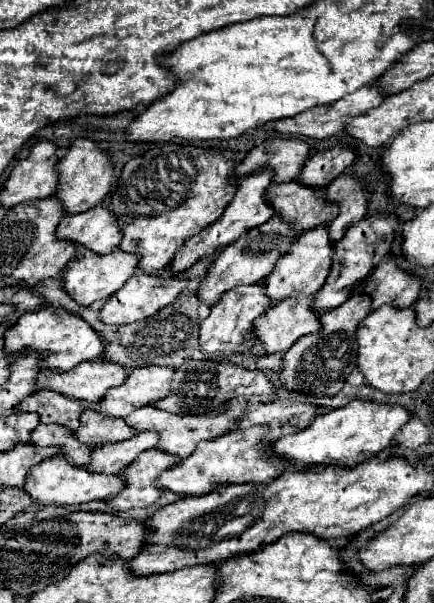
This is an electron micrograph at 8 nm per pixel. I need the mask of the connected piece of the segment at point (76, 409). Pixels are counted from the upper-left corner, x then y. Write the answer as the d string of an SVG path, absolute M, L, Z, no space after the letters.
M39 391L27 397L27 401L19 405L19 409L35 411L39 413L43 423L59 423L69 429L79 429L79 417L85 411L83 401L69 399L57 391Z

